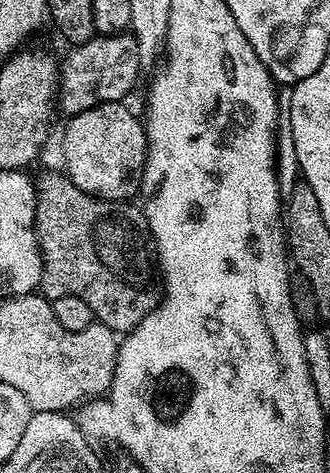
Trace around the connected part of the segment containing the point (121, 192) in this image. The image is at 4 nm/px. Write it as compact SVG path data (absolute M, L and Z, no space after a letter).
M111 101L67 118L63 168L66 176L92 197L131 202L139 194L148 154L148 137L144 133L143 120L135 117L126 106L124 101Z

